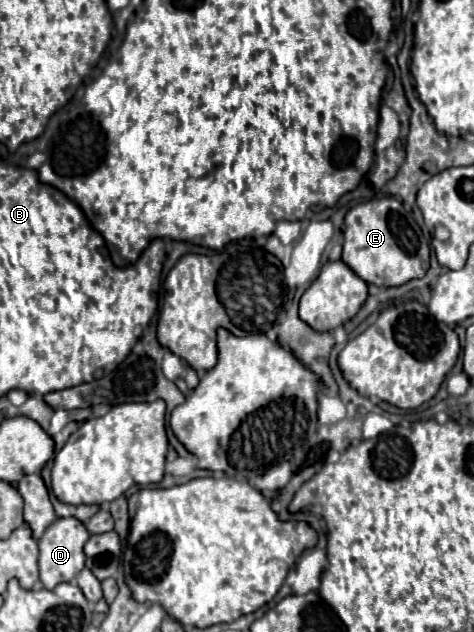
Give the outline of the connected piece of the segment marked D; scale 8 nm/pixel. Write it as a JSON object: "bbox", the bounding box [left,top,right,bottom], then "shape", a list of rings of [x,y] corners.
{"bbox":[38,518,90,590],"shape":[[[58,518],[56,522],[52,522],[44,536],[38,540],[40,546],[40,556],[38,556],[38,566],[40,566],[40,580],[44,584],[44,588],[52,590],[56,584],[60,582],[72,582],[80,570],[84,568],[86,556],[84,556],[84,544],[90,538],[90,532],[86,530],[86,526],[78,520],[78,518]]]}

